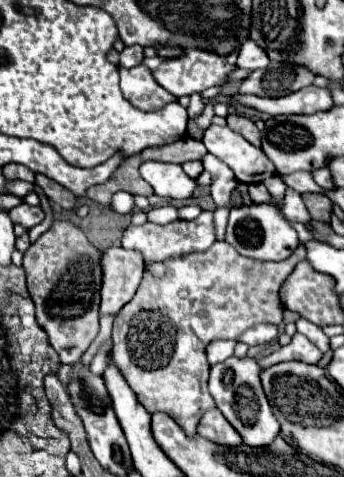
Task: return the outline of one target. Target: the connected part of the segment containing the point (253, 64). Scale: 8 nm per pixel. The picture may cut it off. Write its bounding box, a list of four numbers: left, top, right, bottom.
[238,40,268,70]

